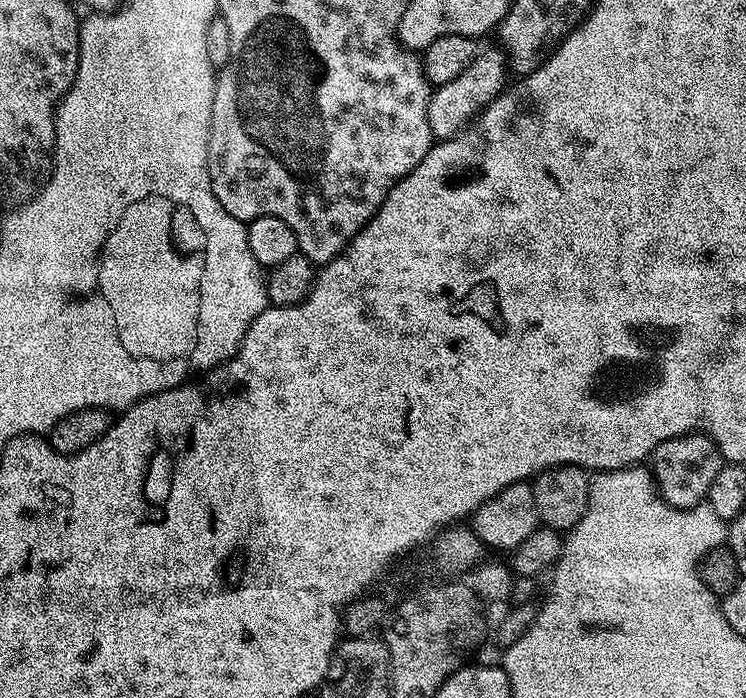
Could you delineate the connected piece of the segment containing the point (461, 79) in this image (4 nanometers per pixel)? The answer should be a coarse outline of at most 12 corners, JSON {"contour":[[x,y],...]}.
{"contour":[[481,51],[430,98],[437,141],[464,131],[510,76],[503,51]]}

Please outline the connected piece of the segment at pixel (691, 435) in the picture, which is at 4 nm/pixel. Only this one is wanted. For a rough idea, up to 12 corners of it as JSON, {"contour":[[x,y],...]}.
{"contour":[[698,432],[654,449],[650,471],[664,503],[707,501],[725,463]]}

